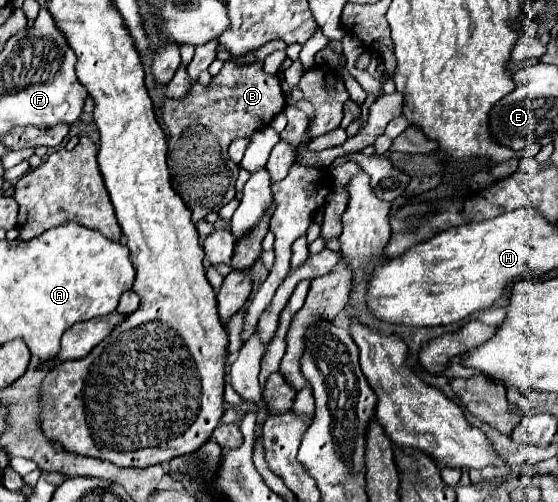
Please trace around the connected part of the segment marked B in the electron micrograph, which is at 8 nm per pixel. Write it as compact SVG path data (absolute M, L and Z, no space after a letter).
M280 40L268 42L268 46L262 46L254 54L258 56L256 64L238 66L232 62L224 62L222 72L214 78L210 88L202 88L196 84L184 100L170 100L164 98L162 102L162 120L168 128L168 168L172 178L172 188L178 192L178 196L184 200L184 204L192 212L192 220L202 220L208 212L218 212L222 206L226 206L236 196L236 178L238 178L238 164L234 164L228 156L228 146L236 138L248 138L254 134L254 130L260 130L270 124L270 120L280 114L286 106L286 98L280 90L280 80L272 74L266 74L262 70L262 62L268 54L276 50L284 50L286 44Z

